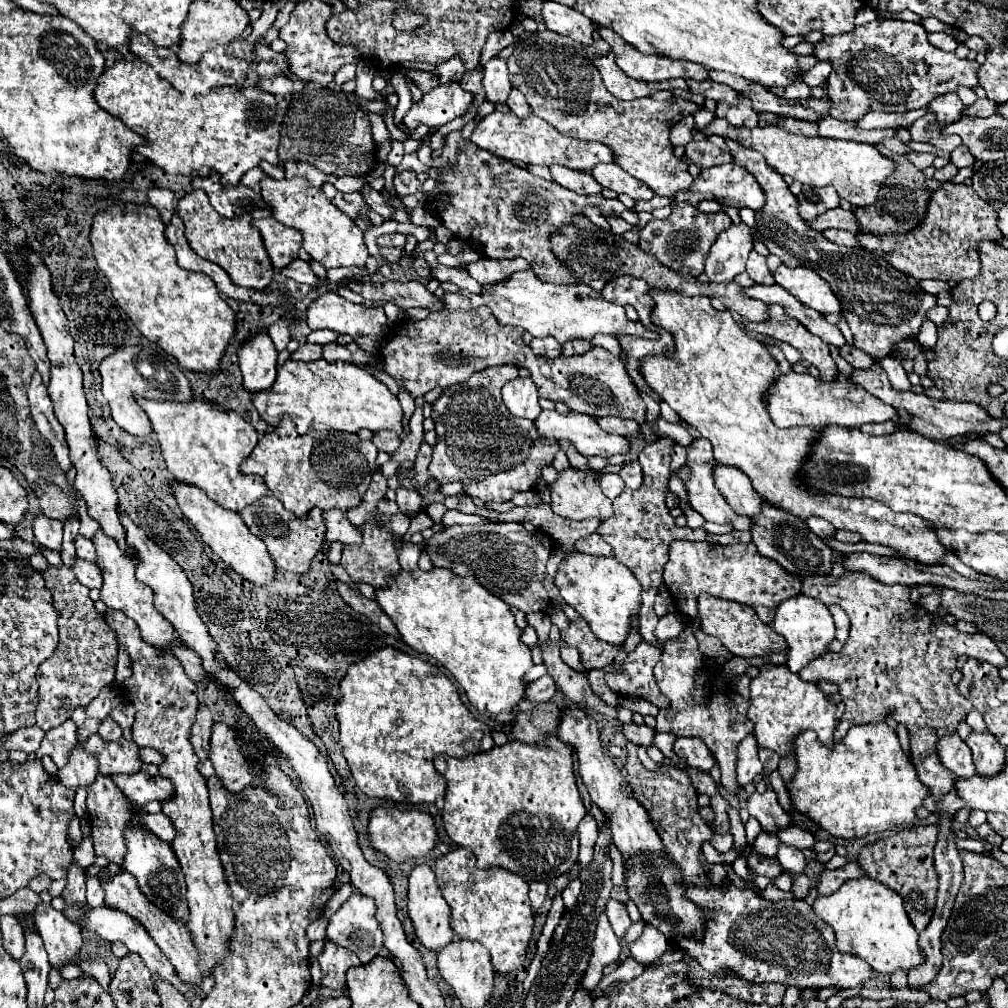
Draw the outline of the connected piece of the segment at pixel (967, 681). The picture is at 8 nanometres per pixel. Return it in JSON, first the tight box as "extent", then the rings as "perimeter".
{"extent":[958,659,1002,713],"perimeter":[[[968,659],[962,667],[962,681],[958,683],[958,691],[970,699],[973,707],[984,713],[986,709],[999,707],[1000,700],[996,699],[996,685],[1002,683],[998,675],[998,667],[978,661],[978,659]]]}

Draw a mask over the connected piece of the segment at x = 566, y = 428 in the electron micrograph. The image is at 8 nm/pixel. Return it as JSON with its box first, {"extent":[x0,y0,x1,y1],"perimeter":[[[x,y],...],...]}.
{"extent":[536,411,630,457],"perimeter":[[[542,411],[536,419],[536,431],[544,437],[572,441],[584,457],[612,457],[616,453],[626,455],[630,451],[628,437],[602,431],[596,419],[582,413],[560,415],[558,411]]]}

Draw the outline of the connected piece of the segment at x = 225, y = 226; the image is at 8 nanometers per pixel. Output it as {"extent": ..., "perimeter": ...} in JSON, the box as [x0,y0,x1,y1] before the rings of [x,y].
{"extent":[176,189,274,291],"perimeter":[[[200,189],[186,193],[178,201],[176,209],[180,219],[184,221],[184,233],[192,251],[198,253],[202,259],[220,265],[230,275],[234,285],[262,291],[272,283],[274,277],[272,261],[268,259],[264,241],[258,229],[252,227],[252,217],[248,213],[234,219],[226,219],[214,211],[214,207],[208,201],[208,195]]]}

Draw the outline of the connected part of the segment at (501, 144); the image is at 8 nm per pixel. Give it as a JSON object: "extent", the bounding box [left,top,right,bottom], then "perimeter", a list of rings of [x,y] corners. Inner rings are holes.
{"extent":[470,111,614,171],"perimeter":[[[492,111],[486,117],[480,119],[480,123],[476,125],[474,133],[470,135],[470,141],[474,145],[478,145],[480,149],[486,149],[498,157],[504,157],[508,161],[518,161],[518,163],[526,163],[526,165],[564,165],[570,169],[582,169],[588,171],[598,163],[610,163],[614,161],[614,155],[608,147],[600,145],[600,143],[588,143],[588,141],[580,141],[574,137],[566,137],[560,135],[550,123],[546,123],[544,119],[530,115],[520,119],[518,115],[512,115],[512,111]]]}

